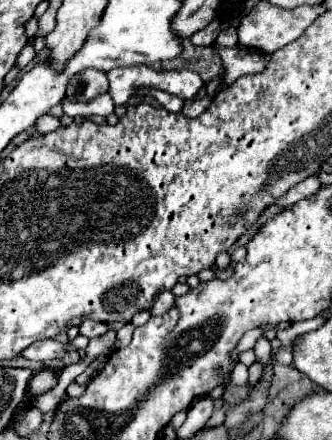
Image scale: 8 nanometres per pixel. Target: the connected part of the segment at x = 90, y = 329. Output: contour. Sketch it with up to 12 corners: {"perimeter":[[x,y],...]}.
{"perimeter":[[84,321],[80,335],[94,339],[108,331],[106,323]]}

